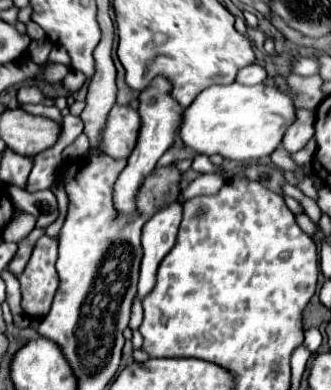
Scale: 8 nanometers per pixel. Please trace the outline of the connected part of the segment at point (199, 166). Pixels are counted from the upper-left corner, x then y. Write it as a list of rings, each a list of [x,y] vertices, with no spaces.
[[[196,154],[192,161],[192,169],[199,173],[217,173],[223,171],[221,166],[215,166],[209,157],[203,154]]]

